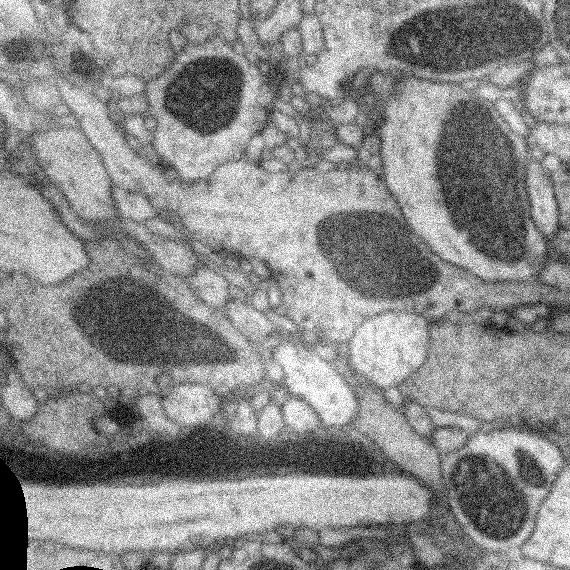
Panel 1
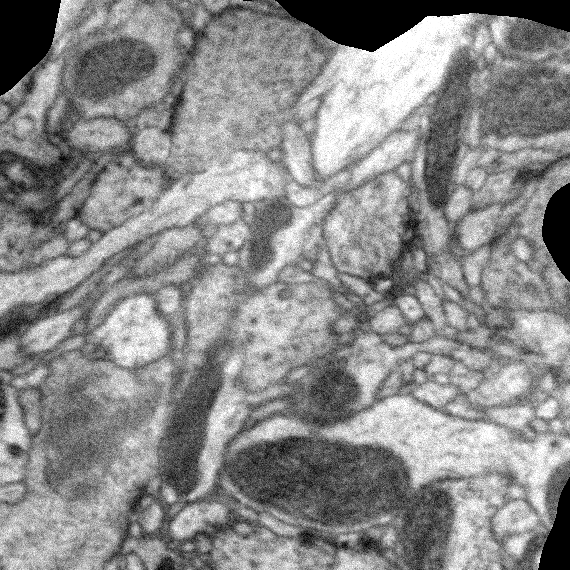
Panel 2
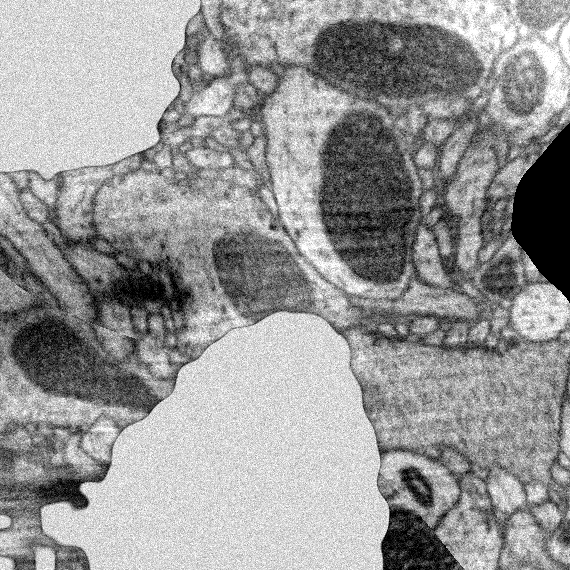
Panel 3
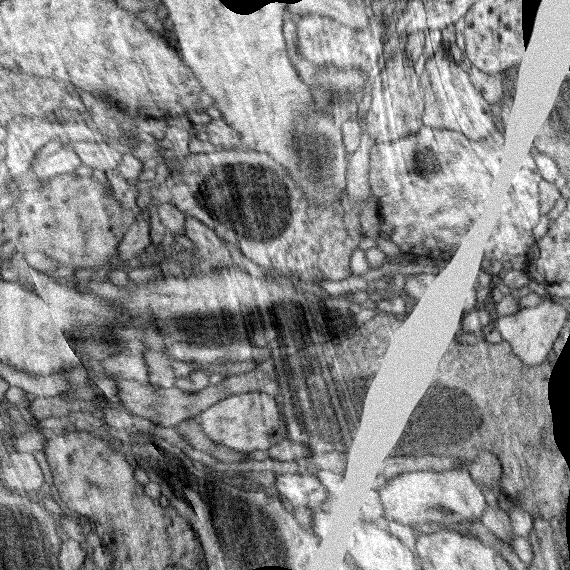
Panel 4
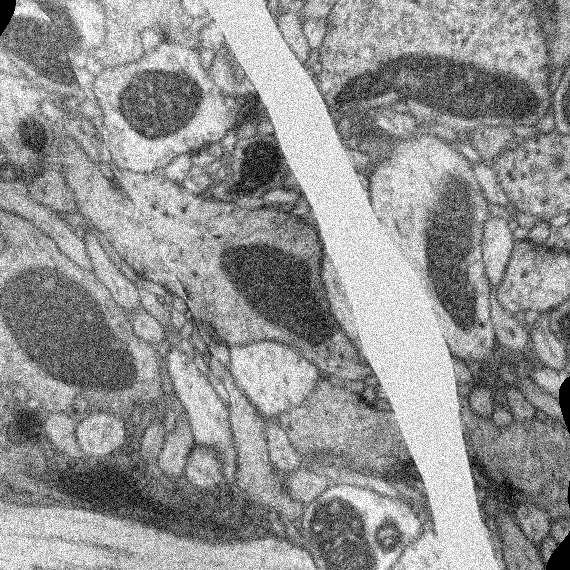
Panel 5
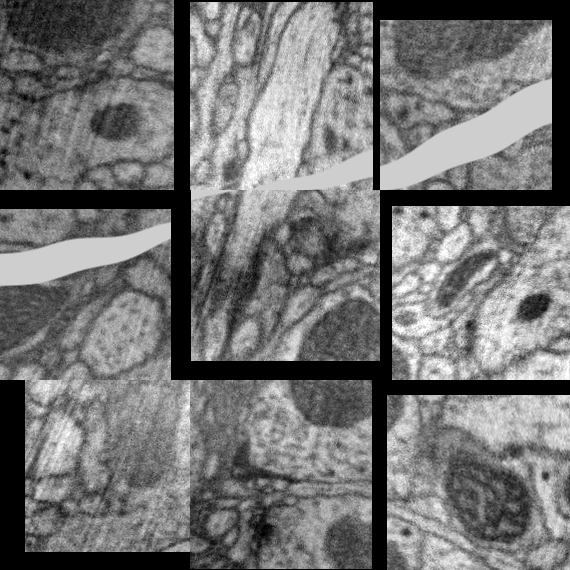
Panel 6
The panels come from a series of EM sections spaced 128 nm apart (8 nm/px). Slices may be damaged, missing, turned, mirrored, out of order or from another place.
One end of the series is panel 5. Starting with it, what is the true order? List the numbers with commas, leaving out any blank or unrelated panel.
5, 1, 3, 2, 4, 6

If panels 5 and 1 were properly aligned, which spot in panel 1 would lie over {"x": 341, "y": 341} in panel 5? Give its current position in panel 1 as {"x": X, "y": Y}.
{"x": 457, "y": 279}

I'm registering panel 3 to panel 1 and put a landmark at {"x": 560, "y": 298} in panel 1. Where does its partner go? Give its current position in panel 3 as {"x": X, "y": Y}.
{"x": 441, "y": 322}

